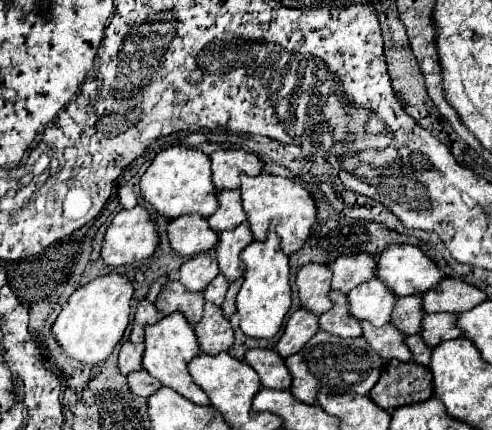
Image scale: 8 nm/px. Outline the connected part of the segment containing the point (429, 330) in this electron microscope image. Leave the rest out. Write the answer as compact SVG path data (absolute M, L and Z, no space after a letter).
M425 314L421 326L421 338L429 346L437 346L443 340L459 338L461 330L455 326L457 314Z

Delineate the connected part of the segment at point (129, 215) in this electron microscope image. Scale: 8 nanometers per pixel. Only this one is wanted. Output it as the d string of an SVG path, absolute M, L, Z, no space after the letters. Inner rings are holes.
M145 208L121 210L107 226L101 258L105 266L117 268L149 258L157 248L157 228Z

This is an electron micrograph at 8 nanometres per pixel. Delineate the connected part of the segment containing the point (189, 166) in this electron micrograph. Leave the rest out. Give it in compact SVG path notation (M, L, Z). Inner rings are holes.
M185 146L161 150L141 176L139 186L143 200L165 218L179 218L183 214L201 214L203 218L209 218L217 210L217 190L211 182L211 162L209 156L199 150Z

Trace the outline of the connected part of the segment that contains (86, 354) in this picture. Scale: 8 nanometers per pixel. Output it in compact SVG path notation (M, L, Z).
M107 274L91 280L85 286L79 286L63 304L59 316L55 318L51 326L53 338L63 348L63 352L73 360L79 360L89 366L103 362L125 334L131 314L129 306L131 296L133 296L131 282L119 274Z

